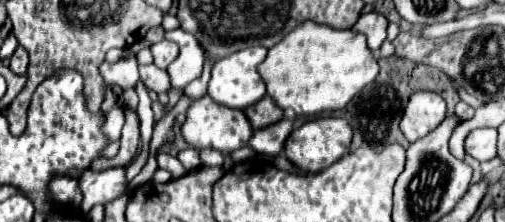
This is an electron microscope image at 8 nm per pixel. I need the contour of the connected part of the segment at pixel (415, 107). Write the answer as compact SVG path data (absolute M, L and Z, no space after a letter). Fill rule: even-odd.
M414 92L404 110L400 128L408 142L432 132L446 118L446 102L436 92Z

